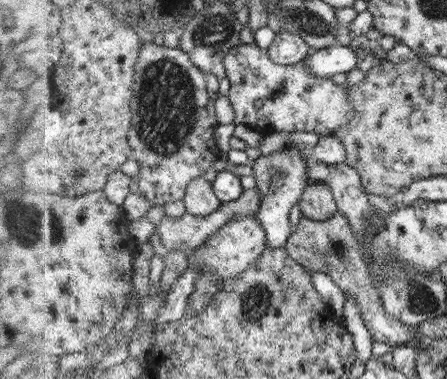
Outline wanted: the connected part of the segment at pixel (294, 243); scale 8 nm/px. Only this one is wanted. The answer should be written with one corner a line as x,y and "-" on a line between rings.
337,210
326,220
317,221
304,216
294,227
290,227
287,242
288,254
296,263
301,263
312,272
326,274
334,280
346,298
352,298
358,307
359,313
364,319
366,329
371,333
375,341
385,342
390,346
406,346
409,342
415,342
415,350
422,349
422,340
413,341
410,328
402,324
396,317
387,316
379,294
375,292
370,270
363,260
359,242
350,225
349,220
342,211

